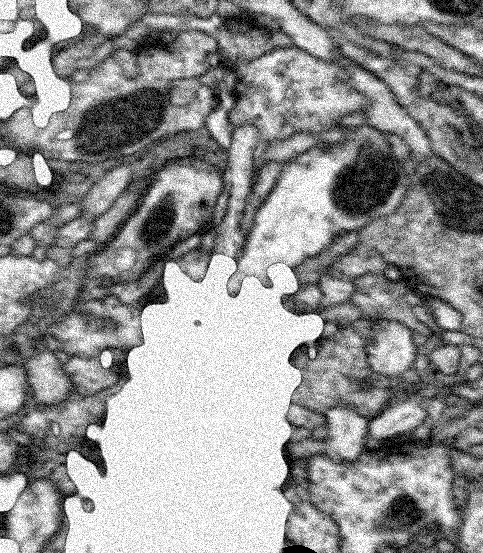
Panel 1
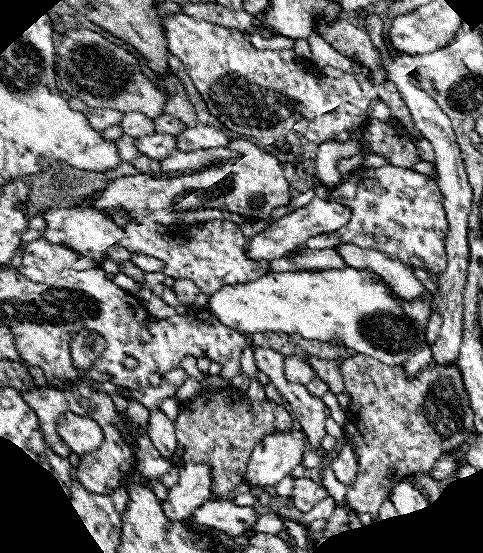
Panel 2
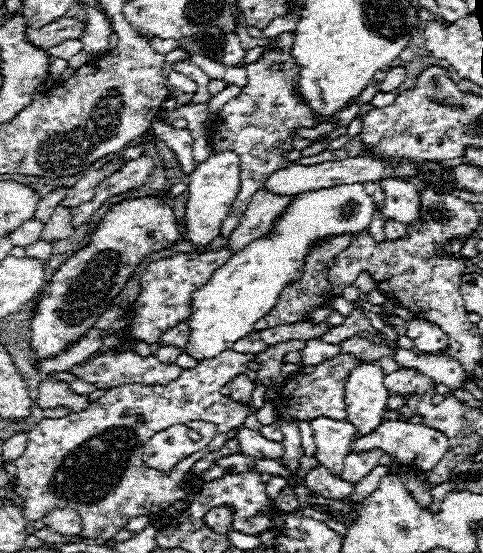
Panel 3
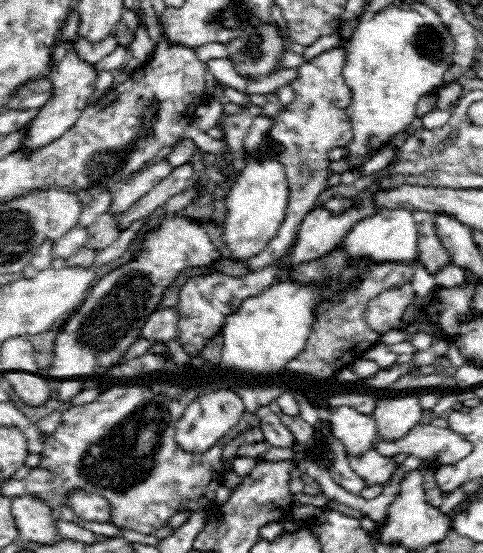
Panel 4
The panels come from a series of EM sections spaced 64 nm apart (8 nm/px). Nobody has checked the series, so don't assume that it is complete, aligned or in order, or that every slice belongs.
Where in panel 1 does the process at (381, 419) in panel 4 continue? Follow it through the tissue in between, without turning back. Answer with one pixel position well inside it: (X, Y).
(390, 351)

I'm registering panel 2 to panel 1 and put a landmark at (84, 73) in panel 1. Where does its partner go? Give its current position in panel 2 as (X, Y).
(252, 44)

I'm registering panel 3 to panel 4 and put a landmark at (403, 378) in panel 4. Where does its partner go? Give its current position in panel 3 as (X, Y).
(363, 336)

